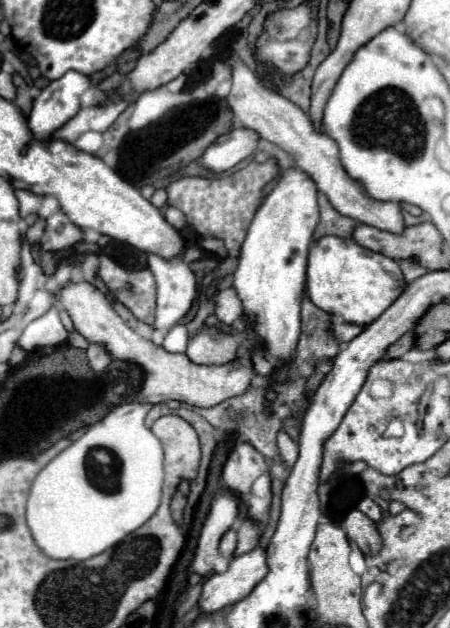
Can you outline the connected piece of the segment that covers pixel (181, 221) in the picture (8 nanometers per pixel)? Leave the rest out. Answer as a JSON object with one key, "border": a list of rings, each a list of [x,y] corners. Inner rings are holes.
{"border":[[[168,207],[166,213],[164,213],[164,217],[166,217],[168,223],[174,225],[176,229],[184,229],[184,225],[186,225],[186,217],[184,217],[176,207]]]}

